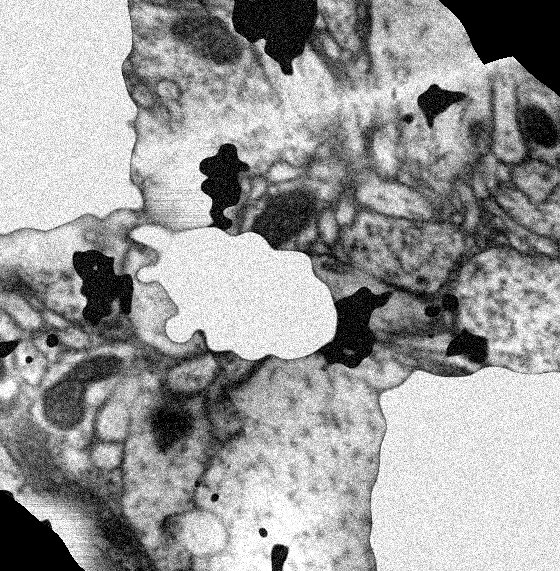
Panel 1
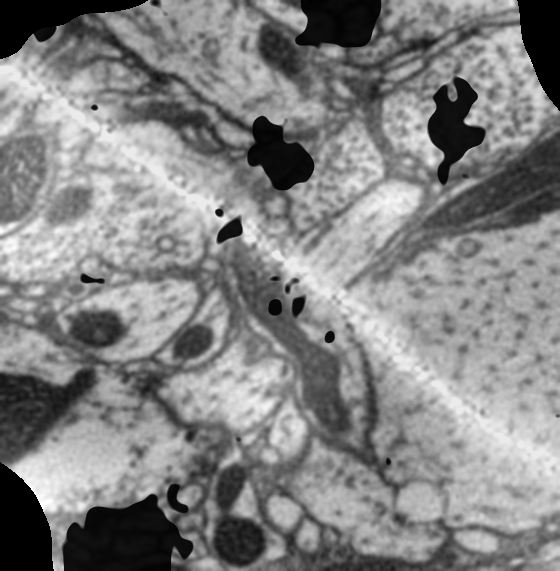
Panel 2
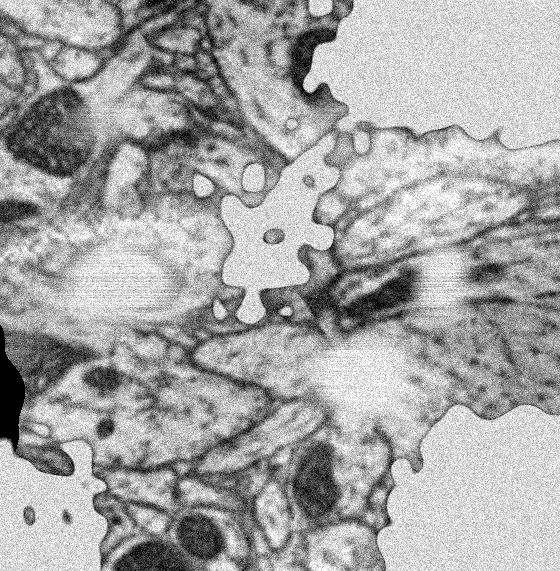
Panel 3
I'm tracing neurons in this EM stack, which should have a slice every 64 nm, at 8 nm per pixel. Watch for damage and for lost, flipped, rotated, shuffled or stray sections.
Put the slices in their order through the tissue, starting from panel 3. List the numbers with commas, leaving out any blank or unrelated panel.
3, 2, 1

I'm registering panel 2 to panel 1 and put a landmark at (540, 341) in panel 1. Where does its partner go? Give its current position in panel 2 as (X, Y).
(484, 114)

